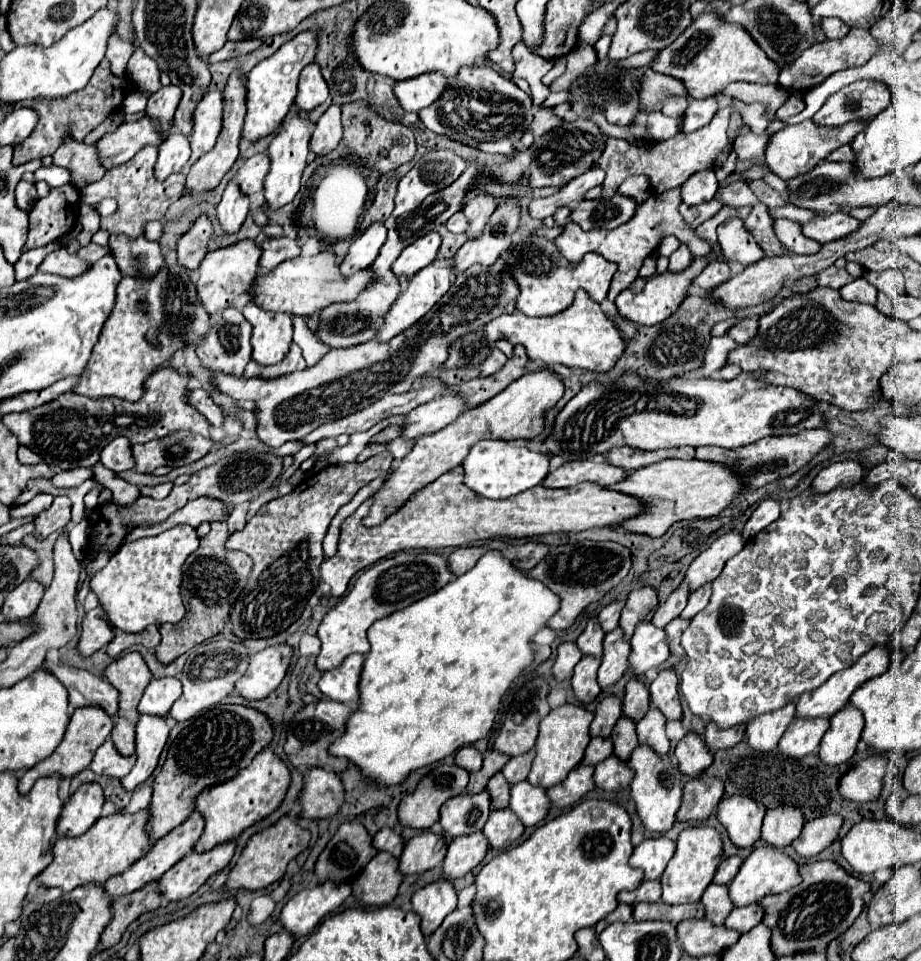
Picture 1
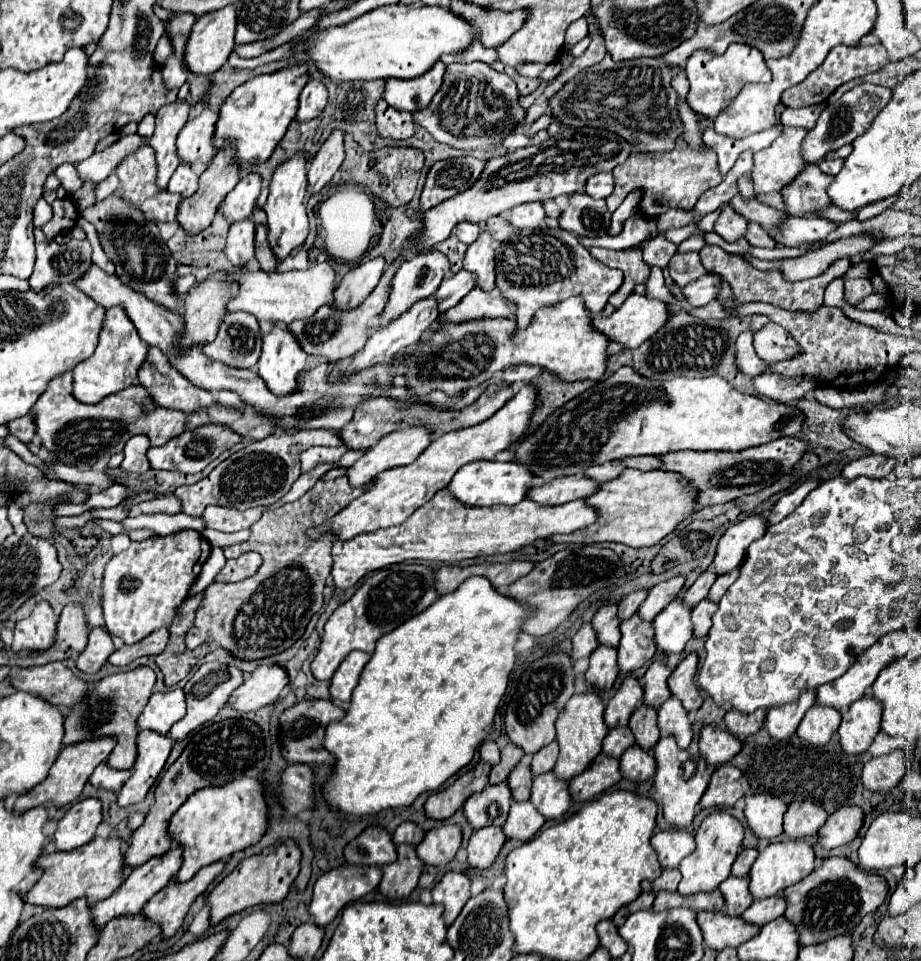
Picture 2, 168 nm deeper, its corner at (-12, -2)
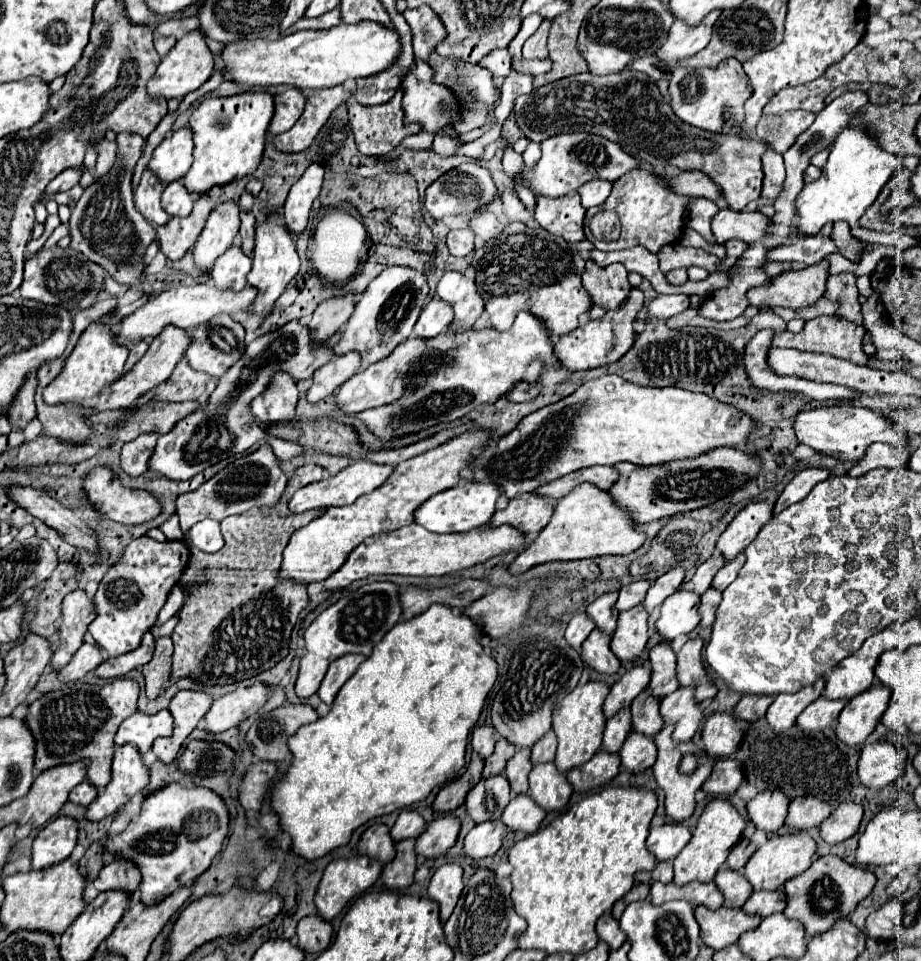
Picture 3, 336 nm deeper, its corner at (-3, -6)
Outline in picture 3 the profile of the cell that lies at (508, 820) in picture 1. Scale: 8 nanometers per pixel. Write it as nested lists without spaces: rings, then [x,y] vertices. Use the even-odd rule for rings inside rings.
[[[528,793],[514,795],[502,813],[502,821],[508,829],[524,831],[524,833],[538,831],[544,817],[546,817],[546,811],[542,811],[538,803],[534,805],[534,799],[530,799]]]

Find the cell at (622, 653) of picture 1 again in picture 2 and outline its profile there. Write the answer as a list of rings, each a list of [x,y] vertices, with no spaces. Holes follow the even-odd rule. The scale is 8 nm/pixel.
[[[637,615],[621,623],[621,643],[619,643],[619,673],[629,675],[641,669],[655,655],[655,641],[651,633],[651,623],[641,621]]]

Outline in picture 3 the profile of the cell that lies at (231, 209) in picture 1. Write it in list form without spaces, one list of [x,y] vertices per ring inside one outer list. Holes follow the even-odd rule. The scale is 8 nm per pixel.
[[[230,247],[222,257],[218,257],[212,269],[212,279],[218,289],[240,291],[246,287],[248,271],[250,271],[250,257],[246,257],[240,247]]]

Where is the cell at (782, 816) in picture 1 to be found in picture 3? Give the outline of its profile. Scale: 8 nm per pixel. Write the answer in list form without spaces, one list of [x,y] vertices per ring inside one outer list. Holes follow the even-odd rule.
[[[812,795],[796,797],[790,801],[788,817],[784,825],[790,831],[806,831],[810,827],[818,827],[830,813],[832,813],[832,807],[818,797],[812,797]]]

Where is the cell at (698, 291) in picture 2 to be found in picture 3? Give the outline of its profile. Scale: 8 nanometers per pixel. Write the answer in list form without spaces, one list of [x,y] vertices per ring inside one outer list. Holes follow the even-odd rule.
[[[658,295],[650,305],[648,305],[648,319],[658,319],[658,321],[668,321],[670,317],[682,313],[684,309],[690,307],[690,297],[688,295]]]

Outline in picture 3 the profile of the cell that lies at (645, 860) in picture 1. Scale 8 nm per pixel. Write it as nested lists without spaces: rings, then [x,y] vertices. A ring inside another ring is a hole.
[[[666,823],[650,829],[646,845],[656,855],[658,861],[664,861],[664,859],[674,859],[690,839],[692,839],[692,831],[686,825]]]

